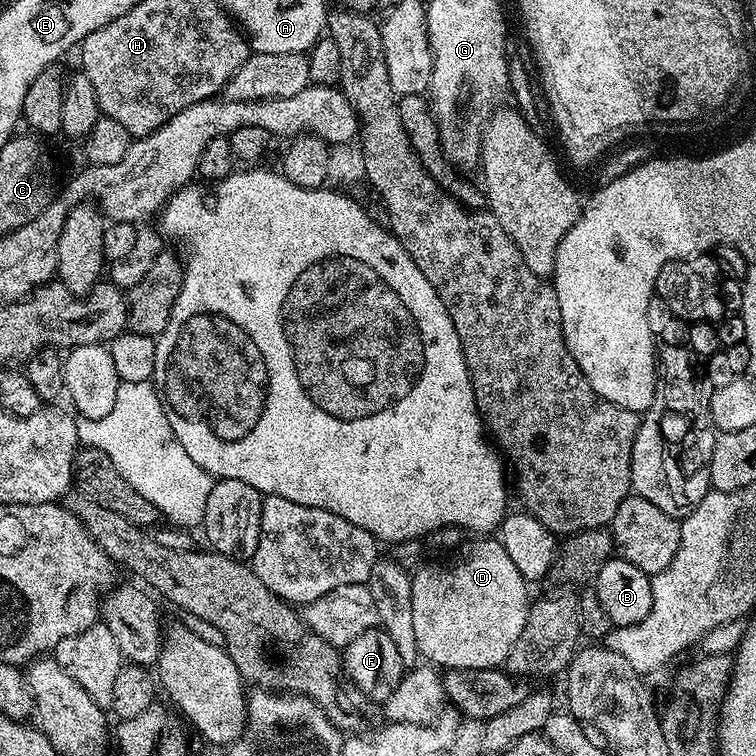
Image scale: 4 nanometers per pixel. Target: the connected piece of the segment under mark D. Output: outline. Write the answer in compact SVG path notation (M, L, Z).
M465 539L460 547L449 555L452 556L449 560L444 560L441 564L428 564L425 568L420 568L417 572L413 571L411 573L412 597L414 598L414 638L418 642L420 656L429 665L439 666L444 670L450 668L500 668L507 661L514 642L518 642L518 634L522 634L522 626L526 626L526 618L530 607L530 599L528 600L529 581L524 580L522 574L518 574L518 566L514 566L514 561L510 559L510 554L506 554L506 550L501 546L499 539L468 539Z

